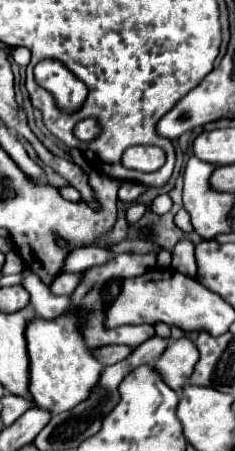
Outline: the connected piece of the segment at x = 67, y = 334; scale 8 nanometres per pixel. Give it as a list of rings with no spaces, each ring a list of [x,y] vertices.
[[[60,315],[54,321],[36,317],[26,329],[30,355],[30,395],[34,397],[36,407],[44,407],[44,411],[52,411],[52,415],[70,411],[88,399],[92,387],[96,387],[104,371],[104,365],[86,347],[76,323],[78,321],[72,315]]]

